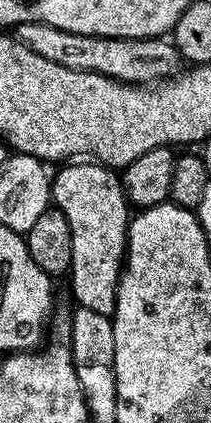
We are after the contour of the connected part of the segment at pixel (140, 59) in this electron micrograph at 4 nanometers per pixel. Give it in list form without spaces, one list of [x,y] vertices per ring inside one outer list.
[[[35,20],[18,25],[16,35],[20,42],[24,42],[24,46],[36,50],[40,58],[48,58],[48,62],[60,62],[60,66],[68,66],[81,72],[99,72],[113,80],[123,80],[126,84],[149,86],[175,75],[180,68],[178,50],[166,38],[125,40],[88,34],[68,34],[68,30],[56,30],[56,26],[48,26]]]

